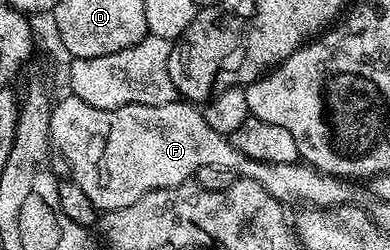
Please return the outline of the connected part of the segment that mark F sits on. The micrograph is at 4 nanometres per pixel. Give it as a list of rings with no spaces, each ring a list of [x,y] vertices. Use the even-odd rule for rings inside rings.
[[[65,95],[52,107],[50,147],[52,168],[61,178],[70,178],[74,183],[78,183],[78,187],[86,191],[90,203],[94,203],[100,211],[130,207],[130,203],[138,203],[138,199],[142,199],[142,195],[150,191],[169,189],[191,182],[198,167],[229,169],[266,187],[266,191],[275,201],[288,207],[297,204],[296,206],[313,209],[333,209],[339,205],[347,205],[353,200],[353,184],[349,180],[320,173],[311,165],[303,163],[262,163],[242,156],[225,134],[214,131],[214,127],[206,123],[203,112],[195,104],[183,99],[161,105],[123,105],[117,109],[99,109],[90,107],[90,103],[82,103],[82,99]]]

